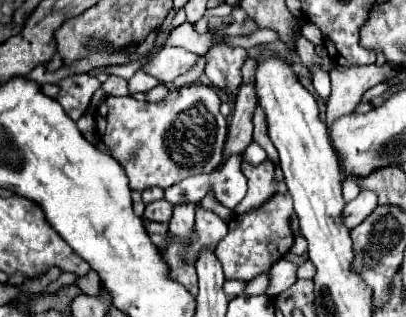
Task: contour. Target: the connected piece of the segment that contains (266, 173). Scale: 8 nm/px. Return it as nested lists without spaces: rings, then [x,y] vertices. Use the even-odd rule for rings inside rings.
[[[270,159],[262,161],[260,165],[242,163],[242,173],[246,173],[248,177],[248,201],[234,209],[236,215],[258,209],[260,205],[264,205],[264,201],[270,199],[270,195],[286,191],[286,185],[274,183],[274,163]]]

